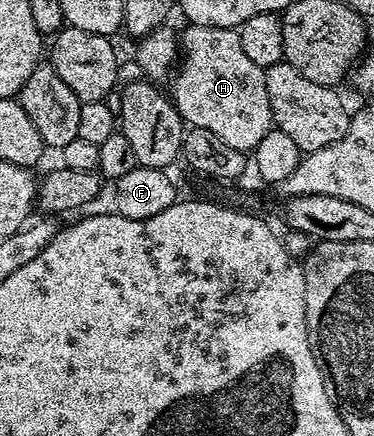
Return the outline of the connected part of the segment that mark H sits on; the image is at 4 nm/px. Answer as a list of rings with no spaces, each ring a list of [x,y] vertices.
[[[194,24],[187,28],[184,37],[182,33],[182,64],[170,88],[172,104],[189,126],[206,127],[206,131],[214,131],[229,147],[251,154],[274,127],[270,95],[266,95],[265,69],[242,51],[242,39],[236,29]]]

